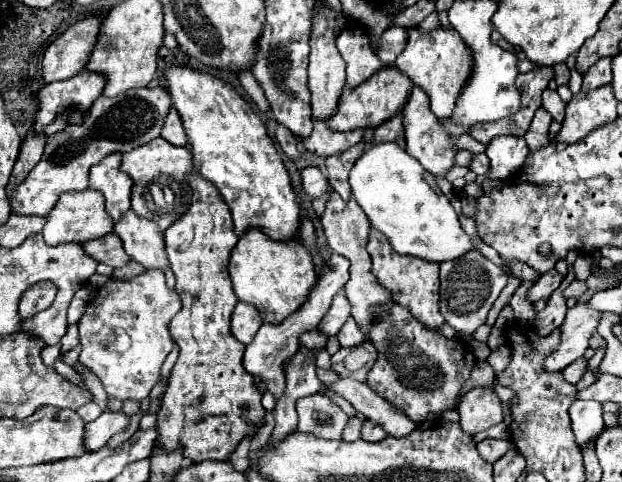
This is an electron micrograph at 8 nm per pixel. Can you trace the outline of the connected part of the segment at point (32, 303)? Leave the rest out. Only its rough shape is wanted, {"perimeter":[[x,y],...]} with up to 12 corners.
{"perimeter":[[33,284],[21,298],[21,318],[49,308],[57,288]]}

